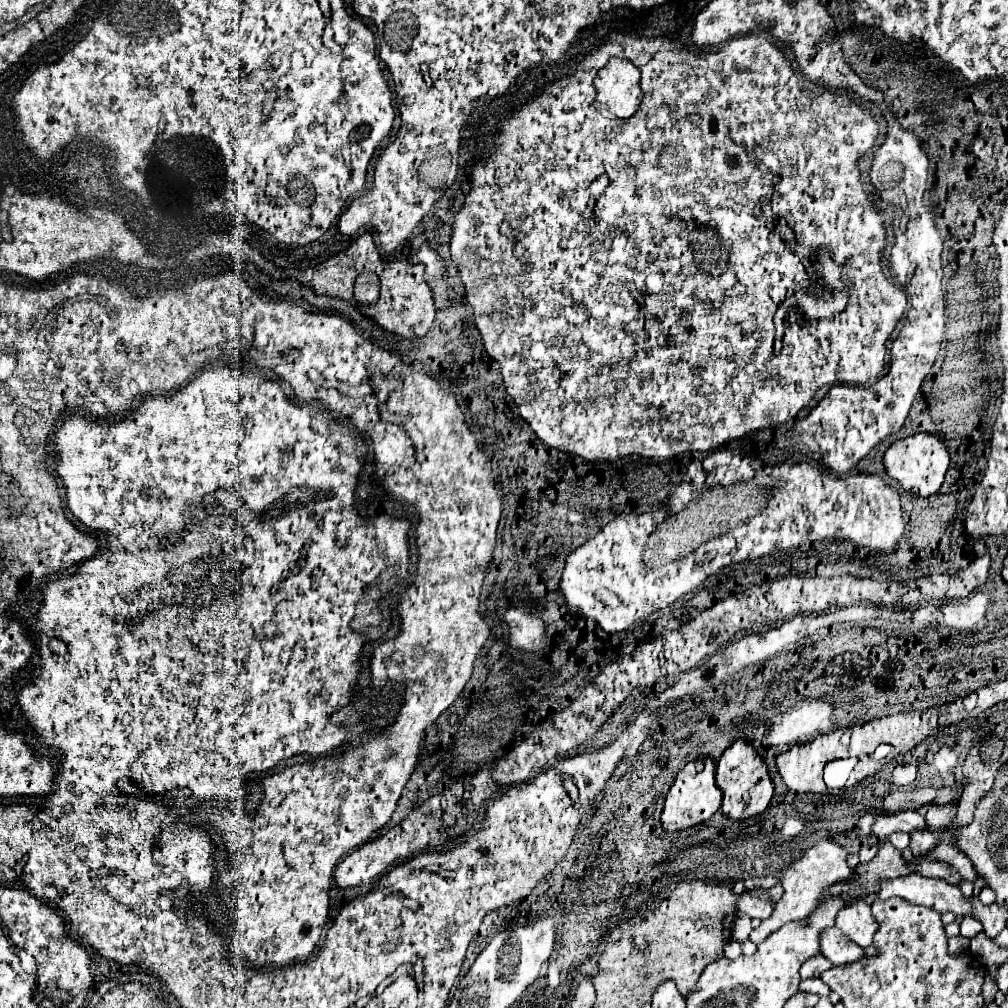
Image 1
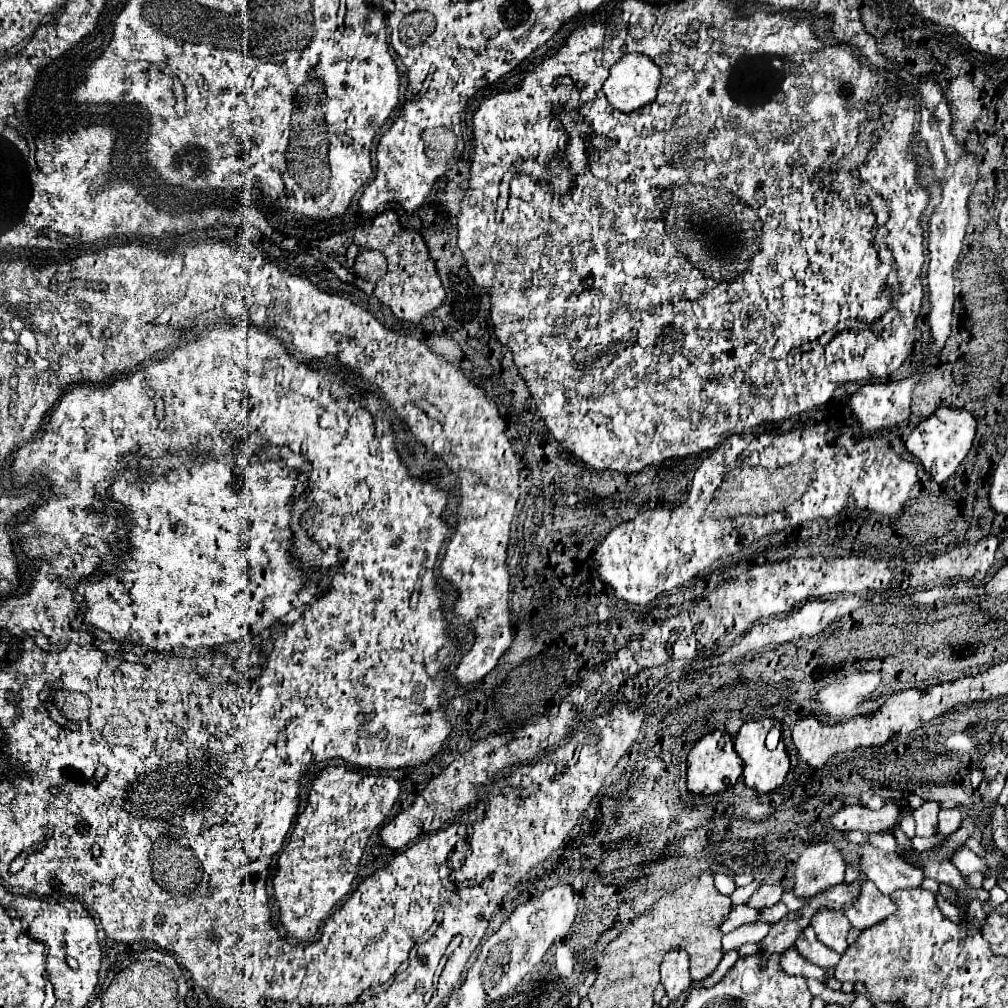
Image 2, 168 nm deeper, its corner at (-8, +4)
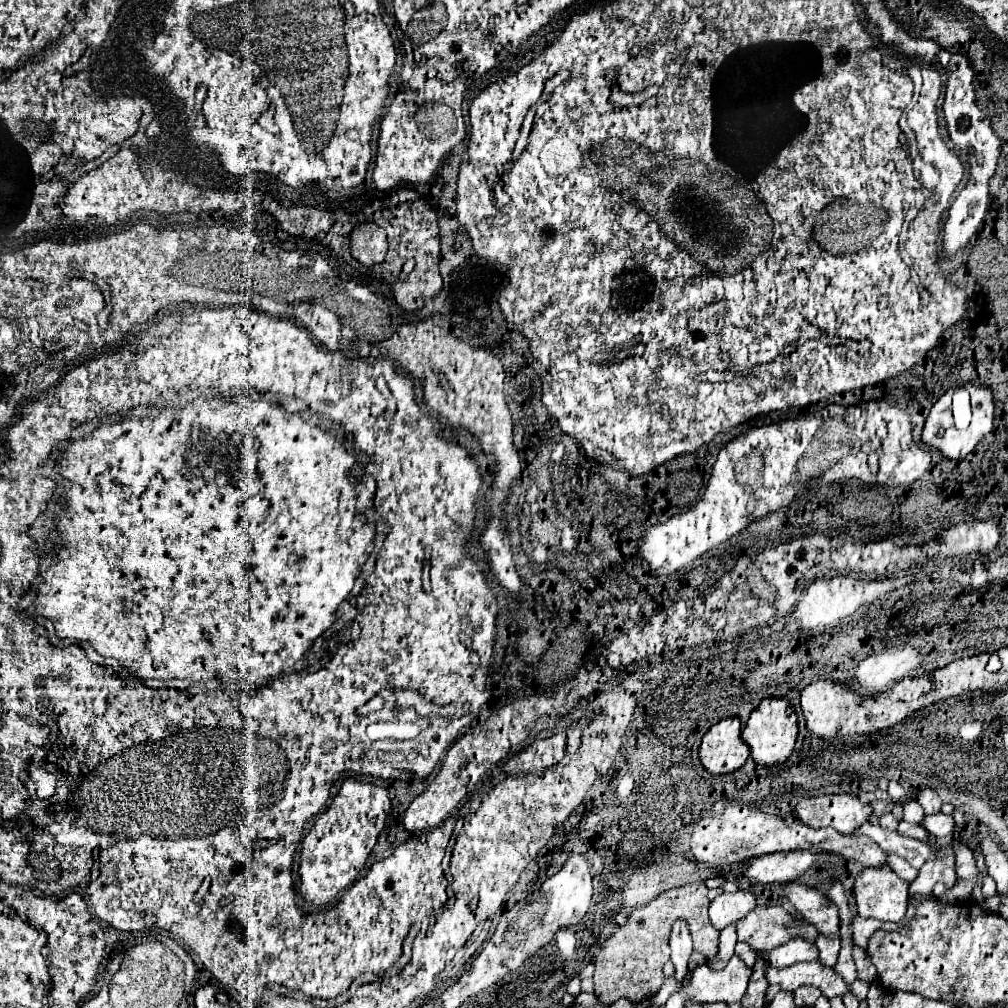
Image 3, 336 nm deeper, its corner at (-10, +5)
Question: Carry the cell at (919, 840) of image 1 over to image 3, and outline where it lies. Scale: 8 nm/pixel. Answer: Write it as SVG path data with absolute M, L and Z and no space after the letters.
M923 789L919 795L917 795L917 801L921 803L921 807L925 809L925 815L935 815L941 811L941 805L943 801L937 797L937 793L933 789Z

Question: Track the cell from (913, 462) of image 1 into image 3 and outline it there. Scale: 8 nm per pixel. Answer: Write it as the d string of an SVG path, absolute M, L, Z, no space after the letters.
M969 383L969 387L965 387L965 389L969 393L969 411L967 413L957 411L957 417L955 417L955 411L953 411L953 393L955 391L947 391L929 411L929 417L927 417L925 427L921 431L921 441L927 447L935 447L945 459L949 459L953 463L957 463L965 455L969 455L975 449L975 445L979 443L979 439L983 435L987 435L993 427L993 397L991 397L991 391L983 385L977 385L977 383Z

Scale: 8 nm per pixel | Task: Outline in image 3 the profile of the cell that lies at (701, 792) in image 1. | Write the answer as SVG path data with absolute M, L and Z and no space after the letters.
M737 717L715 723L703 737L699 759L711 775L737 771L749 757L749 747L741 741L741 721Z

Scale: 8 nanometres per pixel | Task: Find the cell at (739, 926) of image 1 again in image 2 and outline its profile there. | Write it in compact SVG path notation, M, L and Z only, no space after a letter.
M773 884L773 886L759 886L755 890L755 894L745 902L745 906L749 908L767 908L767 906L773 906L775 902L781 900L781 894L783 894L783 888L779 884Z

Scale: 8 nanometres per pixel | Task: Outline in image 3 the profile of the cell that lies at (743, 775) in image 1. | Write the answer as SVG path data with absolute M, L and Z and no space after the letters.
M765 699L749 717L741 739L749 745L751 757L757 765L777 765L777 763L785 763L789 759L789 755L793 753L793 745L797 739L797 717L795 711L791 709L787 699Z

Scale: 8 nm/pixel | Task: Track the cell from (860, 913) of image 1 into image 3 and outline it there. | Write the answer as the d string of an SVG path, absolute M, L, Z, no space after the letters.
M863 869L853 885L859 917L901 923L907 911L907 889L909 883L899 879L893 871Z

